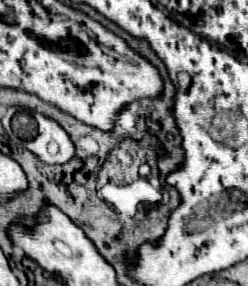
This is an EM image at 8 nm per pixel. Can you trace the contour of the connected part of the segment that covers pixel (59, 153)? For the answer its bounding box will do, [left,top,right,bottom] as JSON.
[21,112,75,164]

